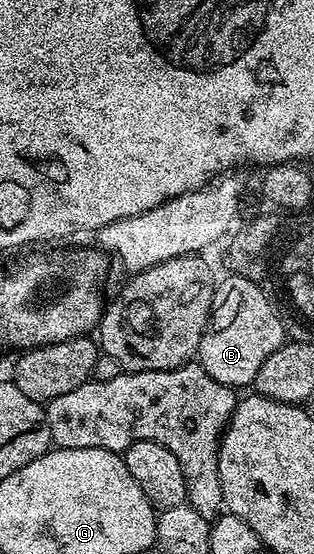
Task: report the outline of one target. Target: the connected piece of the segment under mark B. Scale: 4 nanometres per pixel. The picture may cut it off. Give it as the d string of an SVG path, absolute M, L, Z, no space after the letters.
M228 275L216 286L212 314L200 340L198 363L218 383L233 387L251 386L258 367L284 344L284 321L276 314L272 301L257 282L244 276Z

